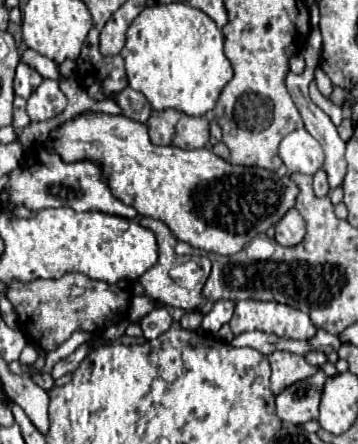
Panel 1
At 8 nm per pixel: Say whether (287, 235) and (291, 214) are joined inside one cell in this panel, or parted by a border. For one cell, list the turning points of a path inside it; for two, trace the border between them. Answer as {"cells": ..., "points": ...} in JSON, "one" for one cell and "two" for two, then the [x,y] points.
{"cells":"one","points":[[285,229]]}

